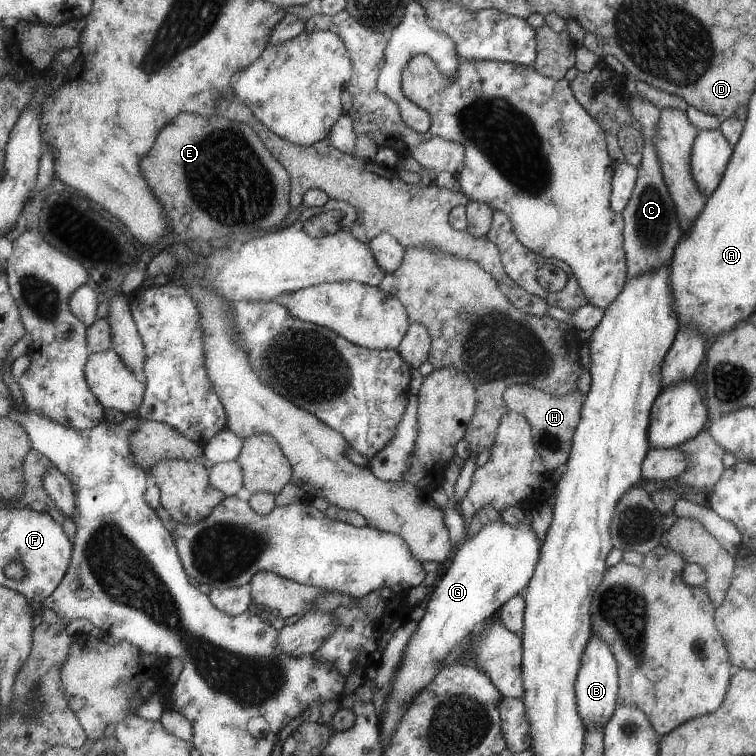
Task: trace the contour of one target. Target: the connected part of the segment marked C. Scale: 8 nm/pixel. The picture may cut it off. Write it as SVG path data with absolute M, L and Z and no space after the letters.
M635 94L629 95L628 110L643 129L644 145L640 165L636 168L636 181L629 200L622 210L624 228L624 261L626 278L630 279L641 273L654 271L665 265L672 257L672 250L681 237L680 226L677 222L671 197L664 183L656 152L652 143L659 109L647 100Z

